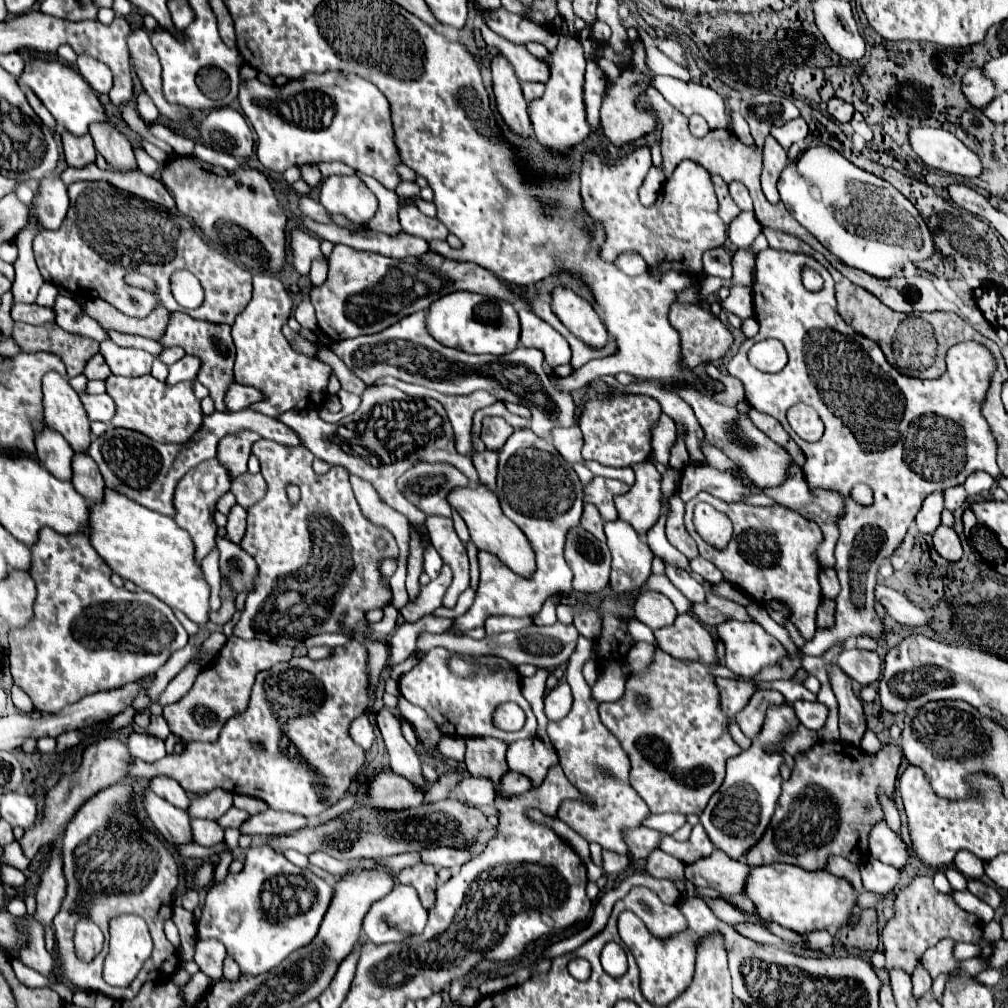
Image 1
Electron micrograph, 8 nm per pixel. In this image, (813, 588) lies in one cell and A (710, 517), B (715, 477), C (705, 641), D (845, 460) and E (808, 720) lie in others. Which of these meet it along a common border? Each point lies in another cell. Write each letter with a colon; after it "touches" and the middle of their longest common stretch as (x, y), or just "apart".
A: touches (722, 513)
B: touches (715, 496)
C: apart
D: touches (813, 635)
E: apart

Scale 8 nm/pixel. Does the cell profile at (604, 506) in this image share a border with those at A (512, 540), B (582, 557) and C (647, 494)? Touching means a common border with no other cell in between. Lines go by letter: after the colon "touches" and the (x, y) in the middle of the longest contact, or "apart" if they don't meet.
A: apart
B: apart
C: touches (615, 503)

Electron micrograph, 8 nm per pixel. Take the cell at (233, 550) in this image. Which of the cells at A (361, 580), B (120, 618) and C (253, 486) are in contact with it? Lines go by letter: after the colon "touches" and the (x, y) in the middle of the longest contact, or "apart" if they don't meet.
A: touches (256, 565)
B: apart
C: apart

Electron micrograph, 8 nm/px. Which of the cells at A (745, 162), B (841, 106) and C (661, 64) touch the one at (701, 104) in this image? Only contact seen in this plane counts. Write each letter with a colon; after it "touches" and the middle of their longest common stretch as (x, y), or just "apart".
A: touches (668, 101)
B: apart
C: touches (671, 76)

